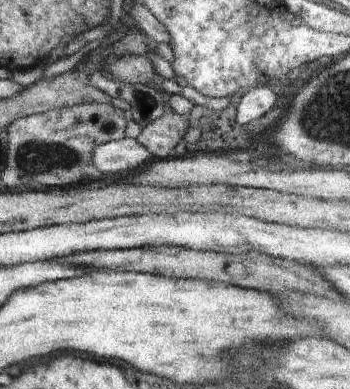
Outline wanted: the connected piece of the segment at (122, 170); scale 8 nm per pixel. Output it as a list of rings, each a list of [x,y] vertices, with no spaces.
[[[128,137],[98,145],[92,154],[92,164],[110,178],[130,175],[153,160],[137,139]]]

